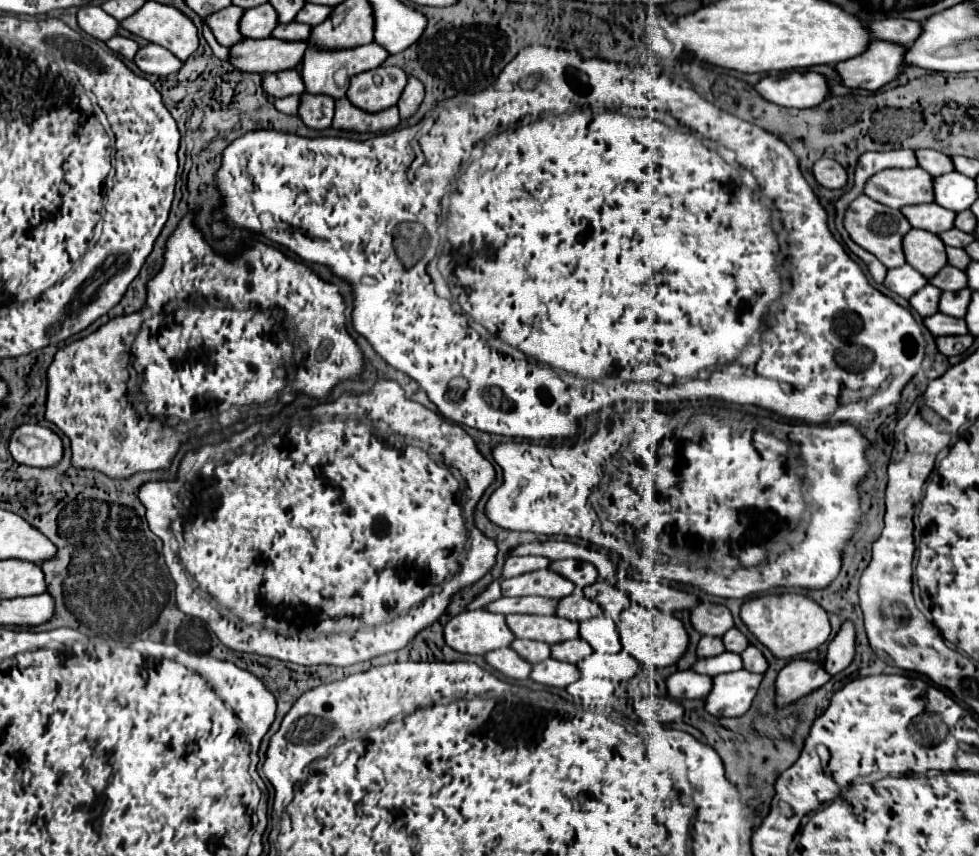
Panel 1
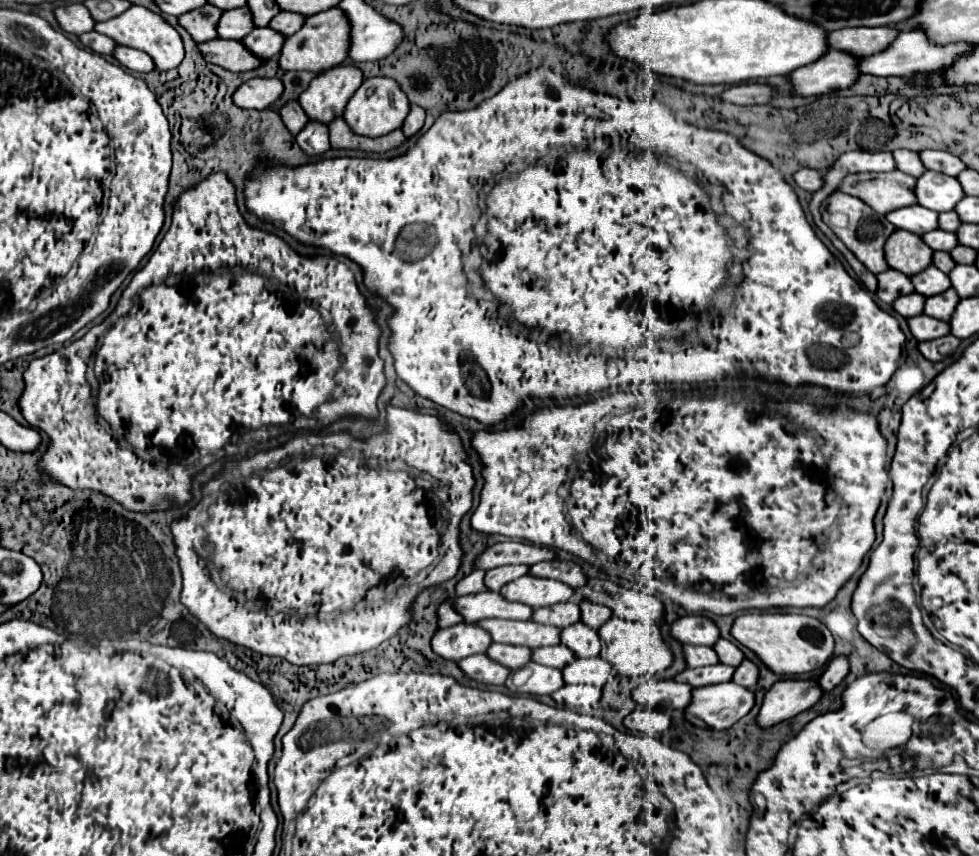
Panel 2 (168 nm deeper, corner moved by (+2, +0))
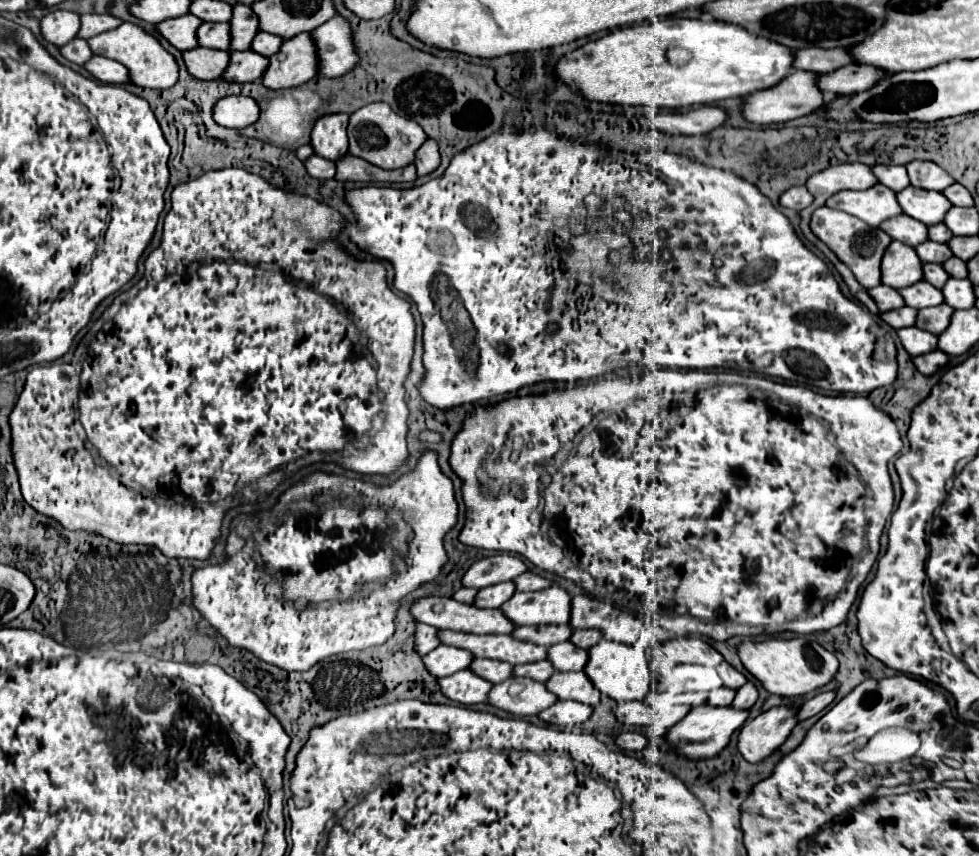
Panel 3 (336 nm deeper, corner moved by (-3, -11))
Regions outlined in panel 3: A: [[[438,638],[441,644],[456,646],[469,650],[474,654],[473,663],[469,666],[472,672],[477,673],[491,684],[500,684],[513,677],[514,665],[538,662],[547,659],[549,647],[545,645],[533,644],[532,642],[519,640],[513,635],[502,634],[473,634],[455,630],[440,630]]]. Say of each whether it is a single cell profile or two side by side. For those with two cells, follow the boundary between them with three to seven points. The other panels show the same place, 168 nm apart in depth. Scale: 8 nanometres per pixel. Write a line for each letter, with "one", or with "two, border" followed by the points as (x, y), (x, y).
A: two, border (475, 658), (488, 657), (500, 659), (508, 661), (513, 665)

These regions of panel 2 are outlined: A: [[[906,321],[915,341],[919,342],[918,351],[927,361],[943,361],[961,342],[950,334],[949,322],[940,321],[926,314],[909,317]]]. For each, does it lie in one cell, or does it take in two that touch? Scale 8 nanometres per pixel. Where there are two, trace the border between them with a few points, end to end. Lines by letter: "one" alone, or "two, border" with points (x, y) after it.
A: two, border (949, 334), (934, 338), (919, 342)

